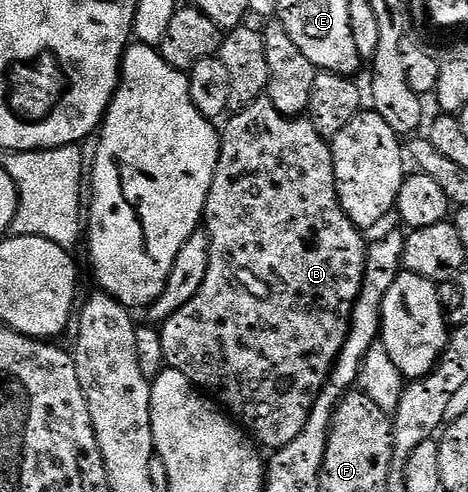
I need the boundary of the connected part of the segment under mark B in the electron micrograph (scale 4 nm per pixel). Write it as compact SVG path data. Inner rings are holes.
M259 100L250 106L239 109L238 115L227 117L220 130L218 143L218 163L212 180L212 188L208 192L204 229L210 238L210 259L208 260L208 276L204 276L204 284L184 308L180 308L165 322L161 323L160 333L164 344L164 360L169 369L180 372L199 390L205 392L229 417L233 418L259 447L273 452L282 450L300 432L304 432L304 424L308 424L308 416L316 404L326 381L330 379L330 369L340 356L340 348L344 348L344 340L350 331L352 308L358 299L362 287L362 277L366 267L366 251L368 242L363 231L348 220L336 192L336 176L334 175L334 152L331 143L316 132L309 117L285 118L268 100Z

